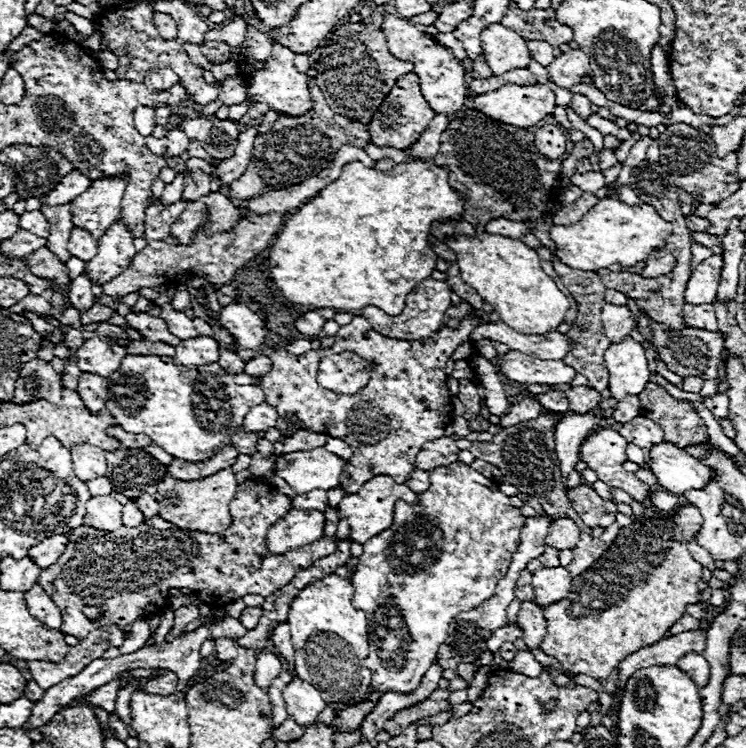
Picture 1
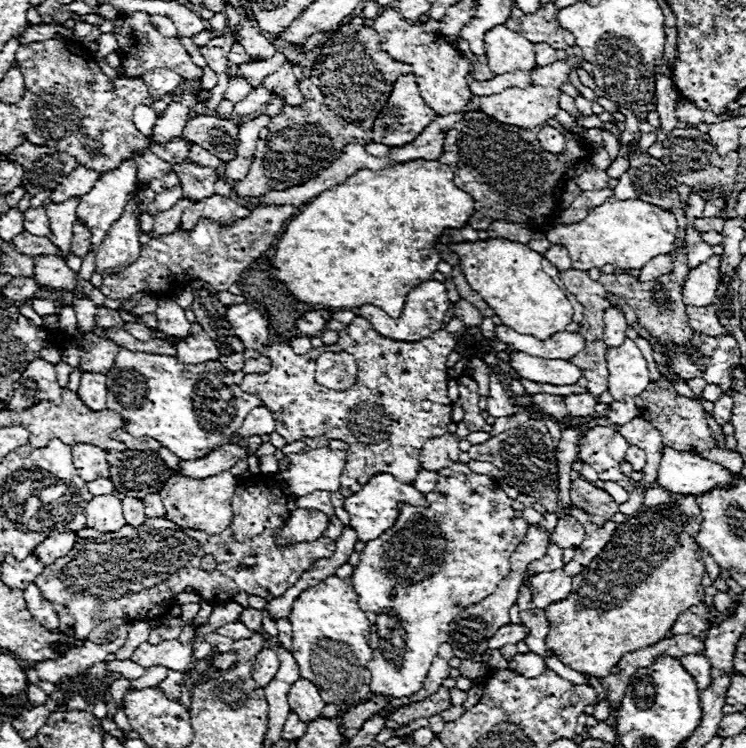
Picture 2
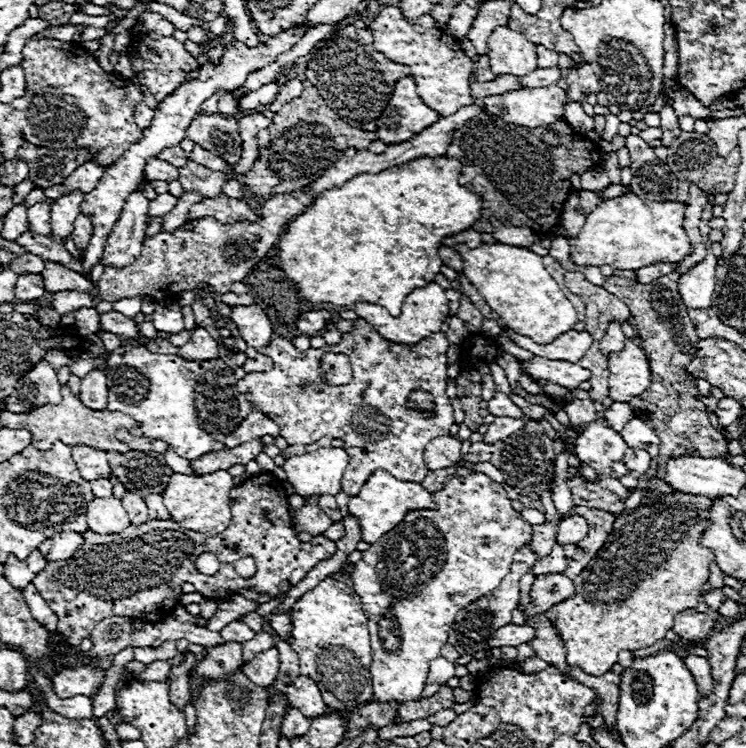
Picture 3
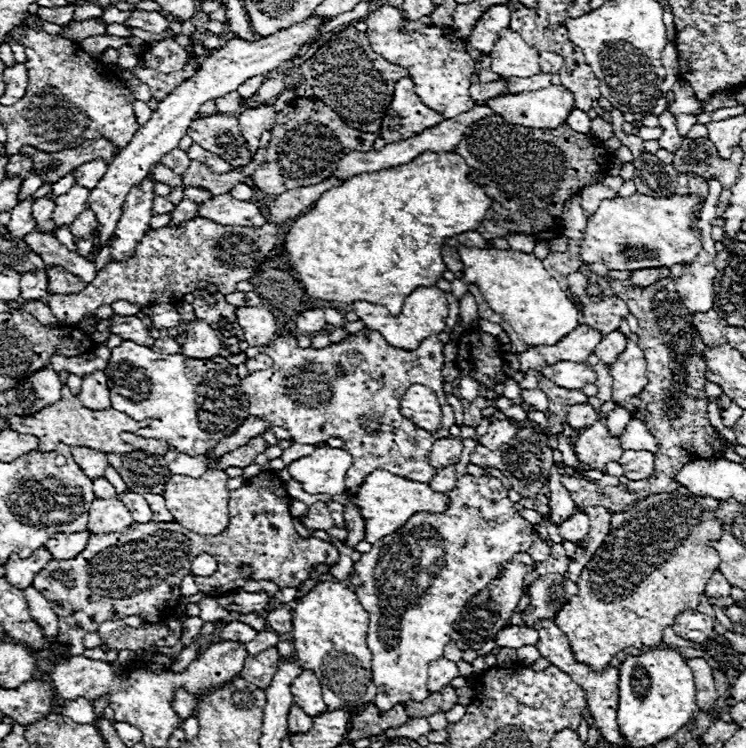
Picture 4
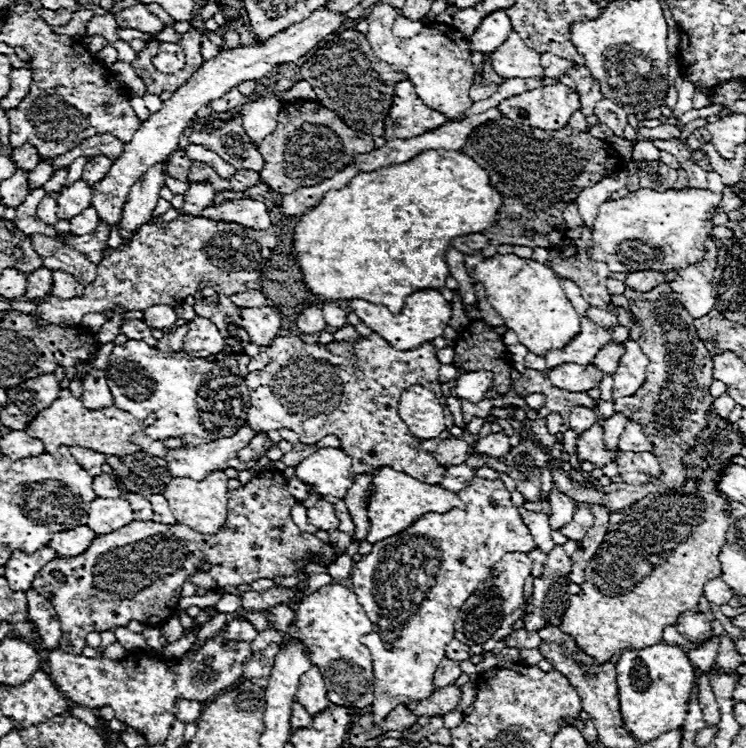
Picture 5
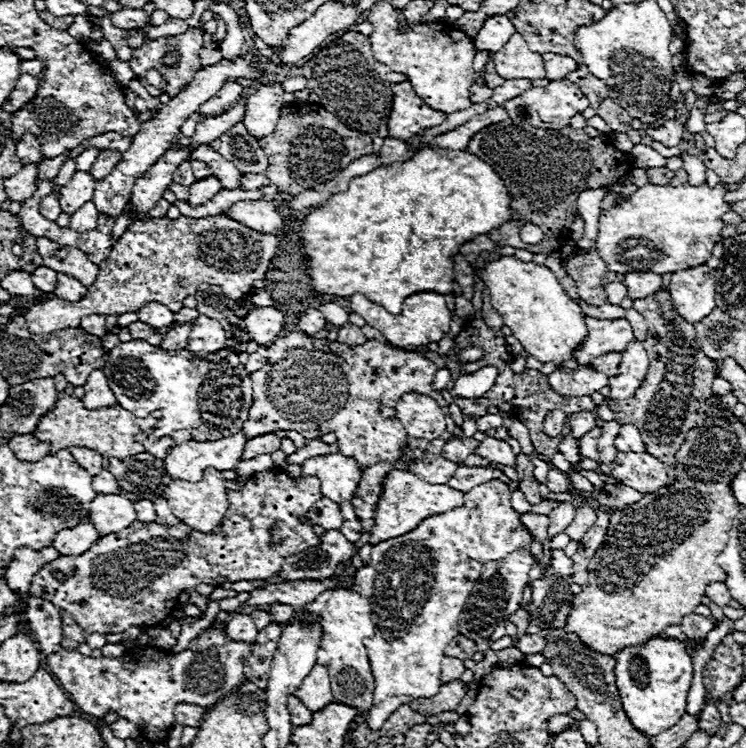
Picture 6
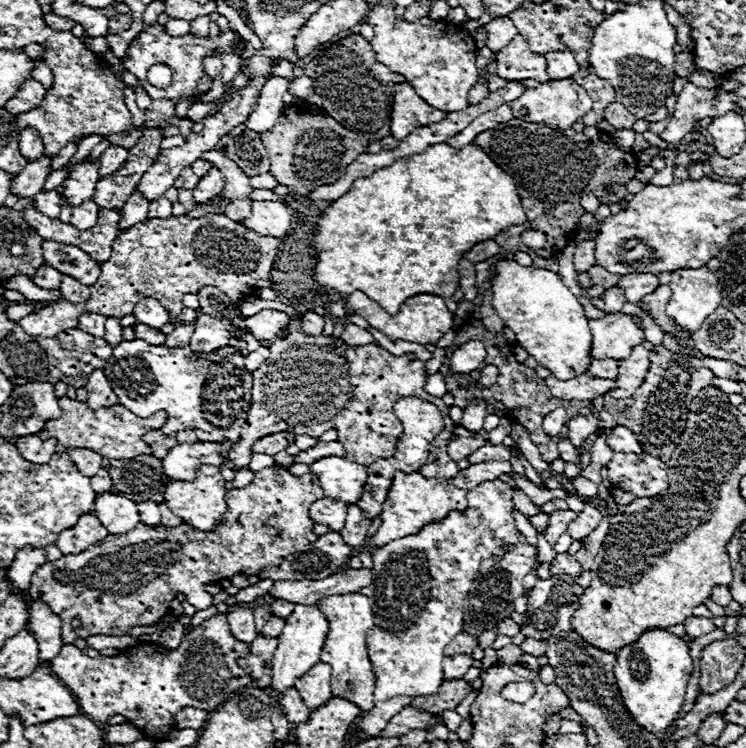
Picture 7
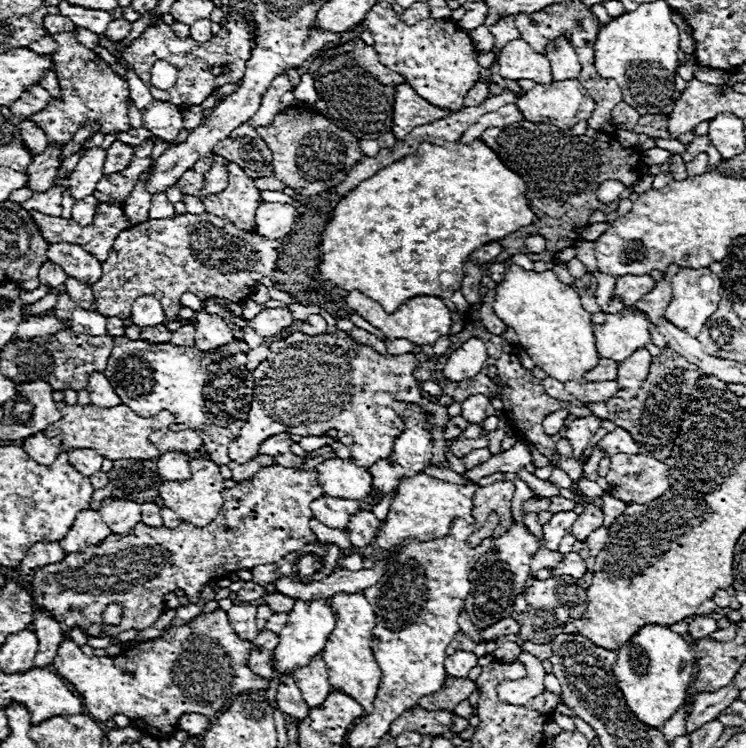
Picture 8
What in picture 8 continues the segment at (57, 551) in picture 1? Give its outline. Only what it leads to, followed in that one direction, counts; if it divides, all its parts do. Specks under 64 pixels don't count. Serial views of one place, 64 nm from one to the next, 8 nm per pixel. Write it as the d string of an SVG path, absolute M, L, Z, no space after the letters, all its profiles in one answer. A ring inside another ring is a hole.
M88 510L88 512L80 512L80 516L76 516L76 524L72 524L70 532L60 540L60 546L66 554L82 552L88 546L100 544L110 534L112 532L104 524L100 514L96 510Z

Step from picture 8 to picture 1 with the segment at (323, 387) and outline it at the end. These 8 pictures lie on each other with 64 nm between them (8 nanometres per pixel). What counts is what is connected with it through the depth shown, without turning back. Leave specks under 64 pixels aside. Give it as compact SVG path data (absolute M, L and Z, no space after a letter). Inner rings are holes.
M474 310L472 318L460 320L458 328L446 326L433 332L428 340L388 340L376 334L368 320L354 316L350 324L340 326L332 348L310 350L302 356L288 354L284 348L272 350L272 370L260 378L258 386L264 388L266 402L280 408L280 420L276 424L280 432L296 428L300 422L304 422L304 428L340 438L352 448L354 456L340 478L340 486L346 490L346 494L356 494L366 480L378 474L388 474L396 482L404 482L408 480L408 472L414 470L416 452L420 452L428 440L444 436L446 426L452 422L452 402L448 398L450 392L446 386L448 376L444 366L452 352L460 344L468 342L472 330L482 318L484 312ZM346 350L358 352L358 356L366 356L366 362L374 364L368 386L356 396L336 394L316 382L320 358ZM288 412L296 412L298 420L294 424L286 420Z

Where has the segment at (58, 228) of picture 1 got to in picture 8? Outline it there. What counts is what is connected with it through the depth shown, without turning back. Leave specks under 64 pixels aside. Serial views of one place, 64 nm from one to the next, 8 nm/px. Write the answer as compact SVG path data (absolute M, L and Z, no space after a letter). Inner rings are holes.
M92 148L80 158L76 170L66 180L66 188L74 200L84 200L96 190L96 182L104 176L104 158L106 150L102 148Z

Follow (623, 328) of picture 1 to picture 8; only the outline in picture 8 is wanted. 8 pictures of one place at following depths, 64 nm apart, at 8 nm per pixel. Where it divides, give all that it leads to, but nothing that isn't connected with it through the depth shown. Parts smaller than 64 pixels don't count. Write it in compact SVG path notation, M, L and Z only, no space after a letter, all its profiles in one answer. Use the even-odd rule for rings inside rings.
M600 358L596 368L592 368L590 372L584 374L586 380L616 380L616 368L618 364L614 360L604 360Z

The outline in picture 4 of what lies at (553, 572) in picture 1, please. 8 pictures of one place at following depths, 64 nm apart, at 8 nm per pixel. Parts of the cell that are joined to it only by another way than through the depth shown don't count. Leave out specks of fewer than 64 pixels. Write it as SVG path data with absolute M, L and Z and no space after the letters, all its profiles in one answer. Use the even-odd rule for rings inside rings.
M546 574L530 584L530 604L522 612L526 626L532 626L540 618L554 618L558 608L576 596L578 586L562 574Z

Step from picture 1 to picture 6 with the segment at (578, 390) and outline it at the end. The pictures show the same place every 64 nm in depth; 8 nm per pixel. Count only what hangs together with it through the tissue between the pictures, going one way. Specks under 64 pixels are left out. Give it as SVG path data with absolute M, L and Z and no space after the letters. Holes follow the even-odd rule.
M584 410L584 412L574 412L568 416L568 426L570 426L570 432L574 434L574 438L580 438L584 436L584 432L590 432L594 426L596 426L596 412L590 412L590 410Z

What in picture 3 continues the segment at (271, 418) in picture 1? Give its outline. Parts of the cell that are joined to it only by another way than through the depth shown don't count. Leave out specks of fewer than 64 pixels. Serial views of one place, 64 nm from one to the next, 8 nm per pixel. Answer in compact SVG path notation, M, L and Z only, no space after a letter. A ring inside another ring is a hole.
M252 410L244 420L242 424L226 438L224 446L228 448L234 448L242 442L250 442L254 438L262 438L264 434L270 434L270 436L280 436L280 428L260 410Z

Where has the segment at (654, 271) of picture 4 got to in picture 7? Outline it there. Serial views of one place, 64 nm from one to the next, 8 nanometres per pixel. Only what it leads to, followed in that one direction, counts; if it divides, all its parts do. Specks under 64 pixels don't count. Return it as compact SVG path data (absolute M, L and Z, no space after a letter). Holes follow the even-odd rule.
M626 274L620 278L618 286L624 288L628 302L638 302L646 294L652 294L660 286L660 282L656 274Z

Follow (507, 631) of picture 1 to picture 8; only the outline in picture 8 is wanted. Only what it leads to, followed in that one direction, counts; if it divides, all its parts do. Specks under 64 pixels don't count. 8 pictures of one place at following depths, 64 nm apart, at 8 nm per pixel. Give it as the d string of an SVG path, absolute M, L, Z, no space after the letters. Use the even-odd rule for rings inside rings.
M524 642L522 646L524 652L530 652L532 656L536 656L538 660L546 660L552 656L552 646L550 644L532 644L532 642Z

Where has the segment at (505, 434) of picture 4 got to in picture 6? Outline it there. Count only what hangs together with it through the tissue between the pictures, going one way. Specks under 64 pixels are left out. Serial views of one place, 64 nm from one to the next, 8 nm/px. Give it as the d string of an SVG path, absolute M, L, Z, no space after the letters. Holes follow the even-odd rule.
M488 436L480 442L480 446L476 448L474 454L482 456L482 458L488 458L488 460L496 460L496 462L512 466L512 468L516 466L516 458L514 458L514 452L512 452L508 440L498 440L498 438Z

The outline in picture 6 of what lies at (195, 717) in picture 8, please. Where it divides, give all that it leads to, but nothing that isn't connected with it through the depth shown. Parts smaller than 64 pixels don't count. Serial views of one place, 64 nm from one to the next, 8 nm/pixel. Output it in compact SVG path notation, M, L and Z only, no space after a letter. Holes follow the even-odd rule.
M178 704L174 708L176 722L182 726L198 726L202 722L204 714L206 714L206 710L202 706L196 706L196 704Z

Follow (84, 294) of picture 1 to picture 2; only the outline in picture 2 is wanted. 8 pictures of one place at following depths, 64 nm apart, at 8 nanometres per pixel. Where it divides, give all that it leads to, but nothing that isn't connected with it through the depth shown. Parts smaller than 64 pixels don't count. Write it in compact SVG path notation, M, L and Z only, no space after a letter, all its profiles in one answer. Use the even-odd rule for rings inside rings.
M126 160L120 168L112 170L112 172L106 172L102 174L98 180L96 180L96 186L80 196L80 202L76 206L76 216L82 224L88 226L88 230L92 232L92 256L86 256L82 260L82 268L78 272L78 280L90 280L92 274L94 274L94 256L96 256L96 250L98 250L98 244L102 244L108 228L120 218L122 210L124 210L124 204L126 204L126 198L128 194L136 188L136 164L132 160ZM84 296L84 298L78 298L72 302L72 308L76 312L76 318L78 318L78 330L80 332L90 332L94 328L94 314L96 314L96 306L94 302Z

